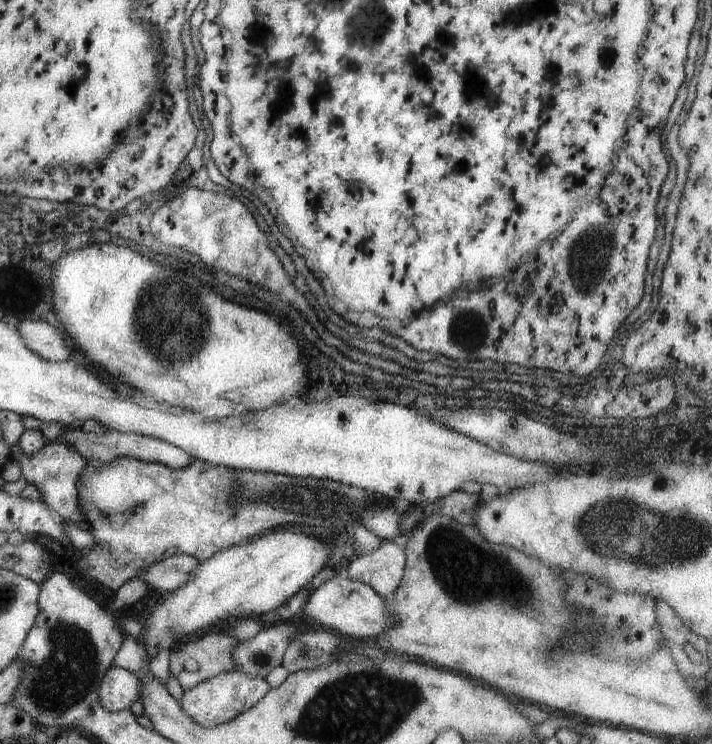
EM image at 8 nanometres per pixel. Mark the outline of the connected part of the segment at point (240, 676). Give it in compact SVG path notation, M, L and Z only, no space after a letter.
M231 670L202 680L189 690L184 690L178 703L191 720L199 726L209 728L231 720L235 715L250 709L269 689L264 678Z

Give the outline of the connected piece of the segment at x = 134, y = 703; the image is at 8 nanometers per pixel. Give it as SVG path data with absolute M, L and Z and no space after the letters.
M115 665L105 672L98 686L98 703L107 712L129 710L137 716L142 713L139 698L140 682L137 675Z

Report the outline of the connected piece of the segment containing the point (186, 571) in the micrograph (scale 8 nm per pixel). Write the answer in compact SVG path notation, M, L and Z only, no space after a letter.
M173 555L150 564L137 576L141 577L148 586L155 588L157 592L166 594L183 586L199 563L191 555Z

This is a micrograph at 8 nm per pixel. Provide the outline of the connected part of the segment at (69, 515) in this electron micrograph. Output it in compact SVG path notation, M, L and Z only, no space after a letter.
M48 441L31 456L25 456L17 443L9 446L9 450L11 458L19 463L21 476L27 484L32 484L38 490L39 500L43 501L62 520L69 520L82 528L86 521L76 501L78 495L76 480L86 463L84 458L81 458L77 451L63 442Z

